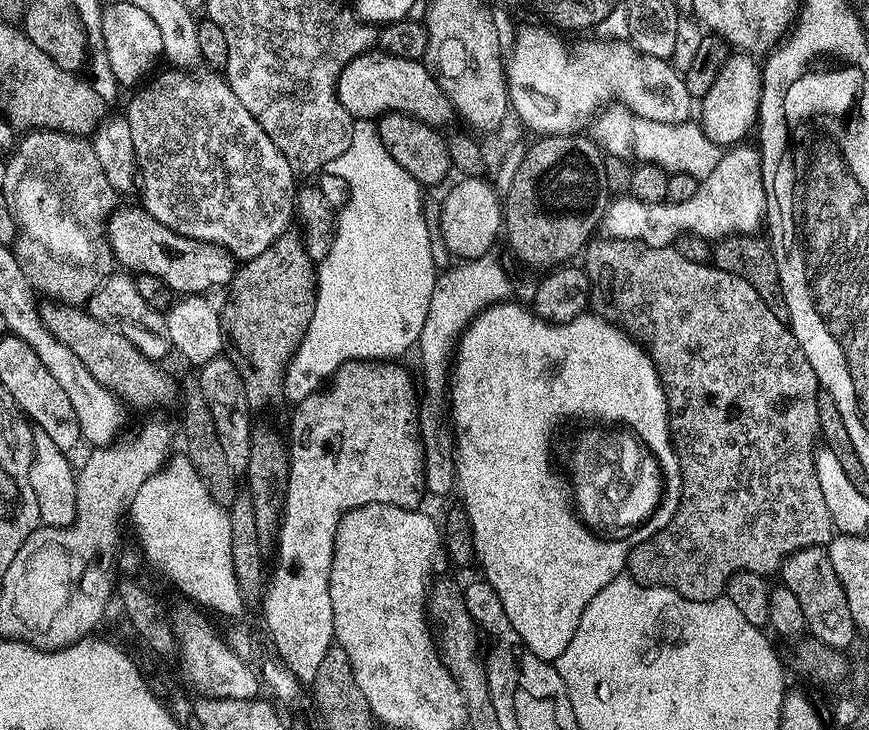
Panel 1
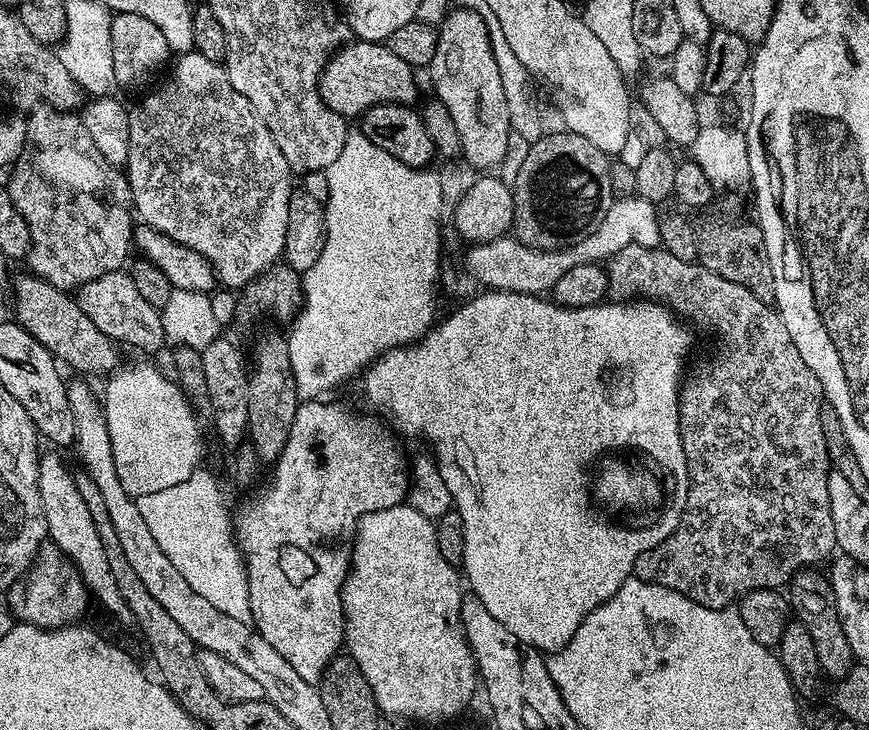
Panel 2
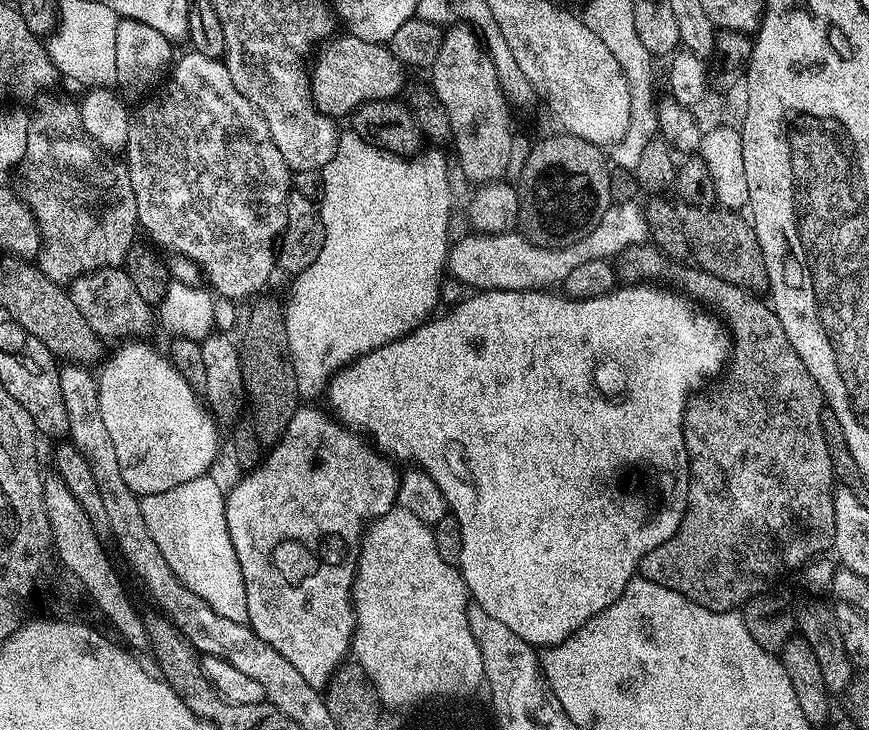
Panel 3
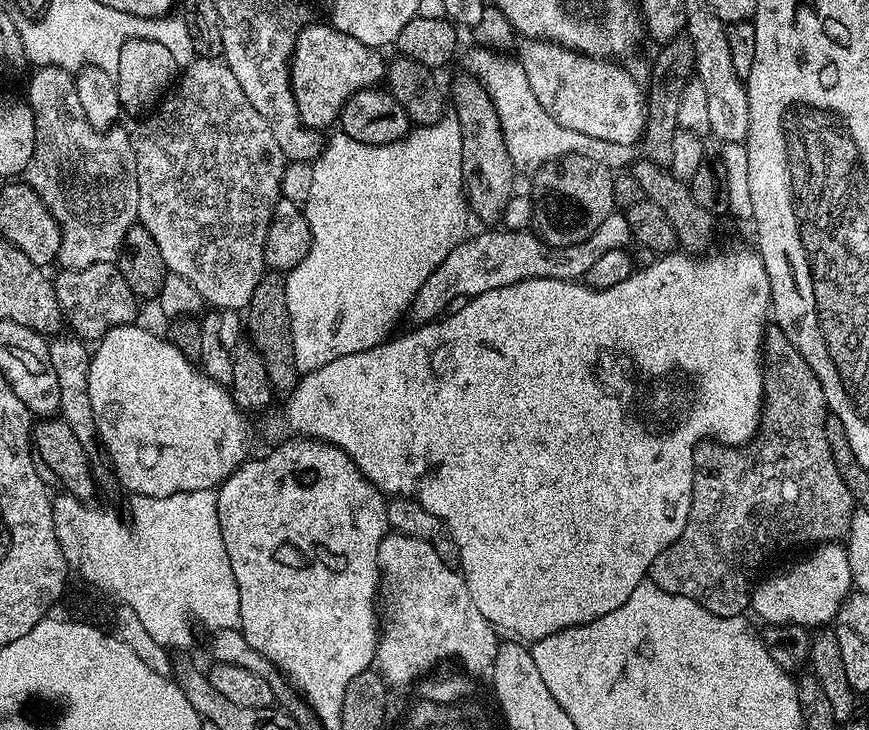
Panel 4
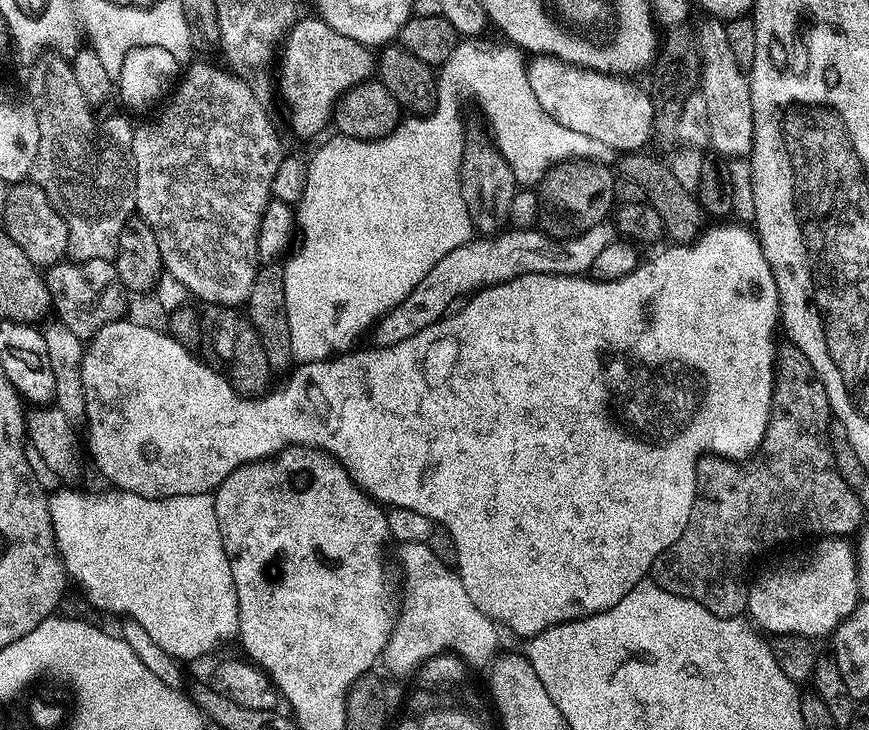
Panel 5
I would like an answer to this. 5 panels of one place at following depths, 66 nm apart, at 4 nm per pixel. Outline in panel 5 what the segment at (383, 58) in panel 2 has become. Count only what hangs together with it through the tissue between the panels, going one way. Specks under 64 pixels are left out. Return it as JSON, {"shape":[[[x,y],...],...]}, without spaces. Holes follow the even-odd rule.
{"shape":[[[301,18],[297,20],[296,25],[289,29],[287,36],[282,41],[282,47],[279,49],[278,57],[280,56],[280,96],[284,99],[284,104],[288,107],[288,124],[292,127],[292,132],[300,140],[308,140],[311,136],[316,136],[324,127],[329,127],[332,119],[332,110],[339,102],[340,97],[344,96],[354,86],[361,84],[366,79],[369,79],[374,72],[374,52],[369,45],[359,44],[354,42],[354,38],[346,38],[346,34],[338,34],[338,30],[334,30],[326,21],[319,18]]]}

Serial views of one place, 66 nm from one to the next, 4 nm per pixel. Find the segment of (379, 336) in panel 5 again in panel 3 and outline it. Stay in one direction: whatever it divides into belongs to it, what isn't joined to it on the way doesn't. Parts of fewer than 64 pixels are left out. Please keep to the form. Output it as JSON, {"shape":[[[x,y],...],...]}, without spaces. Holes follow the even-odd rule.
{"shape":[[[639,203],[611,204],[602,214],[602,222],[582,238],[582,242],[574,242],[565,248],[543,248],[533,244],[527,236],[519,231],[510,232],[481,232],[464,236],[460,241],[453,243],[448,249],[448,263],[446,265],[447,275],[453,276],[460,284],[472,288],[468,290],[479,290],[482,292],[493,292],[494,290],[514,290],[515,292],[531,292],[533,290],[552,290],[563,285],[566,278],[570,278],[570,270],[586,262],[595,260],[612,260],[625,252],[630,246],[642,244],[648,240],[648,227],[644,222],[644,214]]]}

